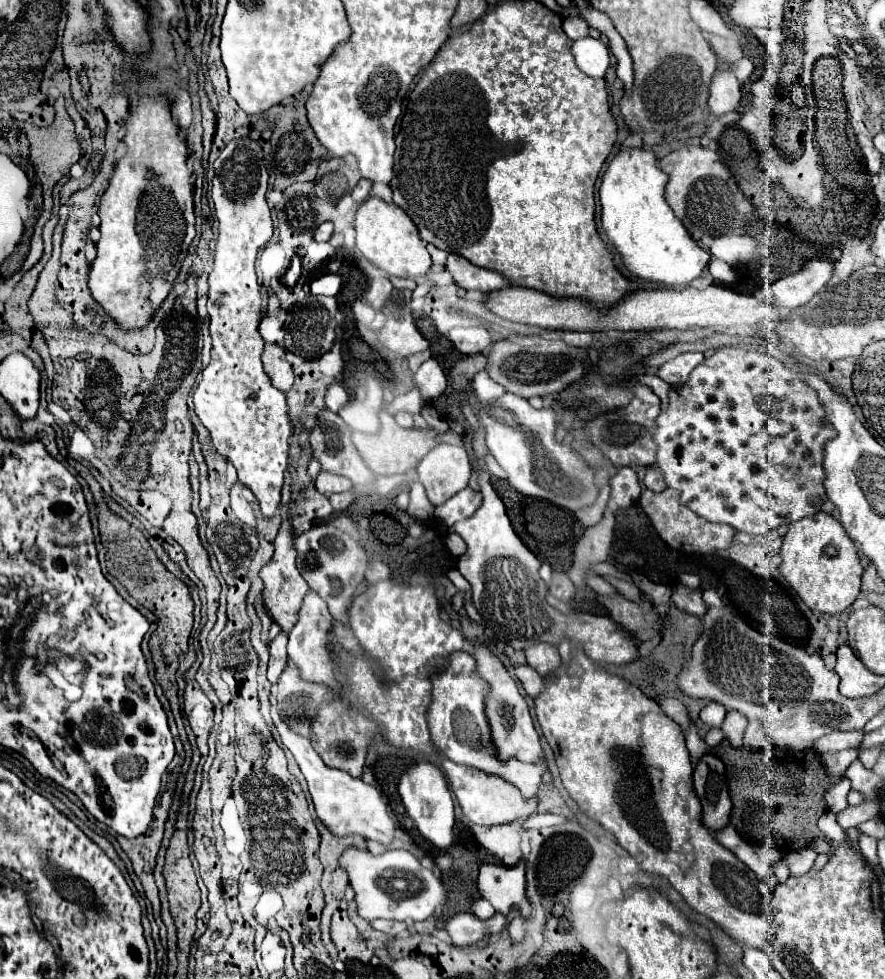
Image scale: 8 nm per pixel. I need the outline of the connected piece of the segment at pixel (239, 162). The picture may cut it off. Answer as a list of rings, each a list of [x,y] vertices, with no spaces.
[[[233,138],[219,158],[213,162],[215,176],[211,180],[211,198],[215,204],[215,214],[219,220],[219,238],[215,246],[215,266],[209,274],[209,300],[207,310],[211,316],[211,338],[213,338],[213,350],[211,350],[211,362],[203,370],[203,380],[197,384],[193,394],[195,414],[201,420],[201,424],[209,430],[215,450],[225,456],[233,466],[237,468],[239,480],[251,488],[251,492],[257,496],[261,504],[261,512],[265,516],[273,516],[279,502],[281,502],[281,486],[283,486],[283,472],[287,468],[287,456],[289,456],[289,436],[291,436],[291,422],[287,416],[287,402],[285,394],[279,392],[269,376],[263,370],[261,364],[261,352],[263,352],[263,338],[257,330],[261,322],[261,290],[255,276],[255,258],[261,246],[265,246],[271,240],[273,224],[271,224],[271,212],[265,200],[267,192],[267,168],[263,164],[259,142],[251,138]]]

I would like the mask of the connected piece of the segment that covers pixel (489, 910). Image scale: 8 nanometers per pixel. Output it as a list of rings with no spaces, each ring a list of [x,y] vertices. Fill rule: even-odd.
[[[477,900],[475,904],[473,904],[473,908],[471,908],[471,914],[475,916],[475,918],[479,918],[479,920],[487,920],[487,918],[491,918],[493,914],[495,914],[495,910],[493,910],[493,906],[487,902],[487,900]]]

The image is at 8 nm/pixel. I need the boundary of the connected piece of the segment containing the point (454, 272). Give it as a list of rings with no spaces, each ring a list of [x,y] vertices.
[[[449,254],[445,268],[453,276],[455,284],[459,284],[465,290],[493,292],[493,290],[499,290],[499,288],[509,286],[509,282],[499,272],[479,268],[479,266],[471,264],[469,260],[465,260],[459,254]]]

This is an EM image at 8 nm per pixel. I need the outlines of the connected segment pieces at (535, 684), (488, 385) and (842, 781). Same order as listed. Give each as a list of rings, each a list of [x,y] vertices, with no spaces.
[[[515,666],[513,668],[513,672],[515,672],[515,676],[521,680],[521,684],[523,684],[523,688],[525,688],[525,692],[531,696],[531,698],[537,698],[541,692],[543,692],[543,680],[541,680],[541,676],[531,668],[531,666]]]
[[[481,370],[479,374],[475,374],[473,388],[475,388],[475,394],[479,398],[479,404],[487,404],[487,402],[499,398],[501,394],[505,394],[505,388],[501,388],[497,382],[493,382],[489,378],[487,370]]]
[[[847,776],[839,778],[835,784],[831,784],[831,786],[827,788],[825,800],[827,800],[829,808],[831,808],[835,814],[839,814],[841,810],[847,808],[847,792],[849,792],[849,790],[851,790],[851,784],[849,784],[849,778],[847,778]]]

